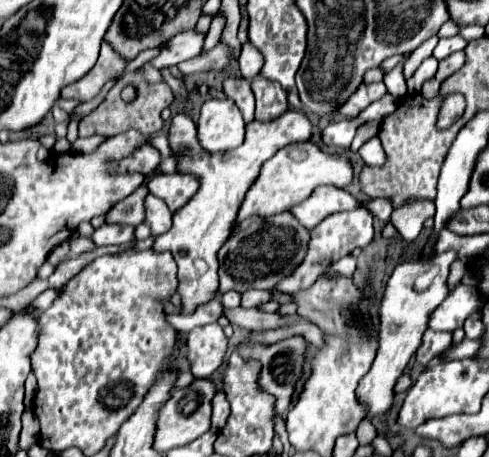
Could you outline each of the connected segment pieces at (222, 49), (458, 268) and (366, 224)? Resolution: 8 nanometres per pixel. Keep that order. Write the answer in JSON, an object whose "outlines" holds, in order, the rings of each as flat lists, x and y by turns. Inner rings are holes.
{"outlines":[[[216,45,212,51,204,53,204,55,198,55,194,57,192,61,182,61,176,69,182,77,188,77,192,73,198,73,198,71,220,71,228,65,228,61,232,59,232,55,228,53,230,49,226,49,226,45]],[[456,261,456,263,452,265,452,269,450,269,450,277,448,277,448,285,450,285,450,289,452,289,456,283,460,283,460,279,462,279,462,275,464,275,464,269,466,269,466,265,464,265,462,261]],[[354,209,354,211,346,211,346,213,334,213,330,217,326,217,320,225,316,225,312,229,312,239,308,245,308,253,306,259,298,265,298,269,284,277,284,281,278,283,278,289,282,293,296,293,300,289,308,289,318,277,320,273,334,261,350,255,354,249,364,249,370,241,372,241,372,215,366,209]]]}

